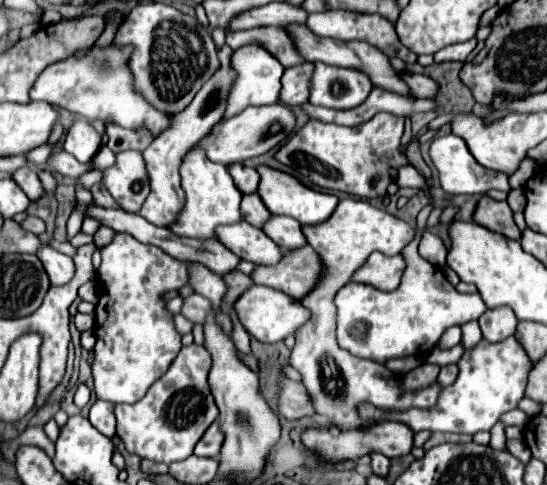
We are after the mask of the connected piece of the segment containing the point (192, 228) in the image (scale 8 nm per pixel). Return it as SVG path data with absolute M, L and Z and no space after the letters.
M194 150L184 156L180 166L180 176L182 176L182 190L186 194L186 202L178 212L178 218L168 226L176 236L196 238L196 240L218 240L216 228L220 224L236 224L242 220L240 214L242 192L236 188L226 166L210 162L204 150Z

